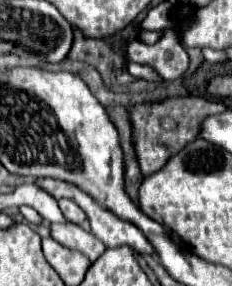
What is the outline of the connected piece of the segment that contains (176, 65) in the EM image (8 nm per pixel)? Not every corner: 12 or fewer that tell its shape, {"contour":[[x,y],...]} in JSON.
{"contour":[[172,29],[154,45],[137,39],[129,62],[153,68],[165,80],[185,76],[189,54]]}

